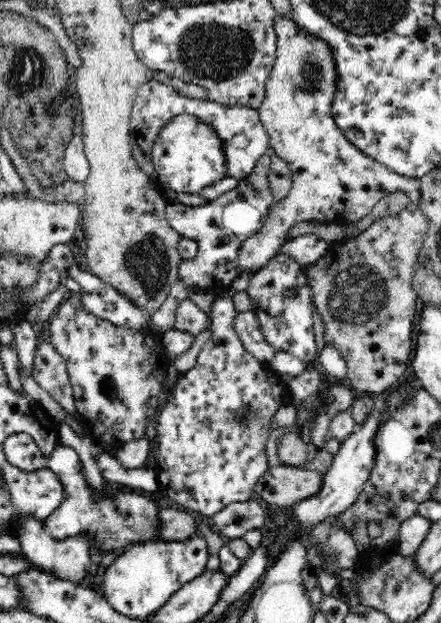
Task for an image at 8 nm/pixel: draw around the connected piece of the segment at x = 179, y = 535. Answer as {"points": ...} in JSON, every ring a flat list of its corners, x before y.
{"points":[[161,508,158,511,158,536,165,542,183,541,199,534,195,515,190,511]]}

